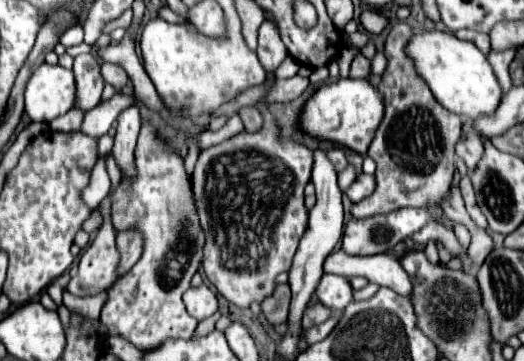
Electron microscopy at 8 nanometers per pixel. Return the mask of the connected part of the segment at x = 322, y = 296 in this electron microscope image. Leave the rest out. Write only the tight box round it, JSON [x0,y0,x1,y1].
[316,275,352,309]

